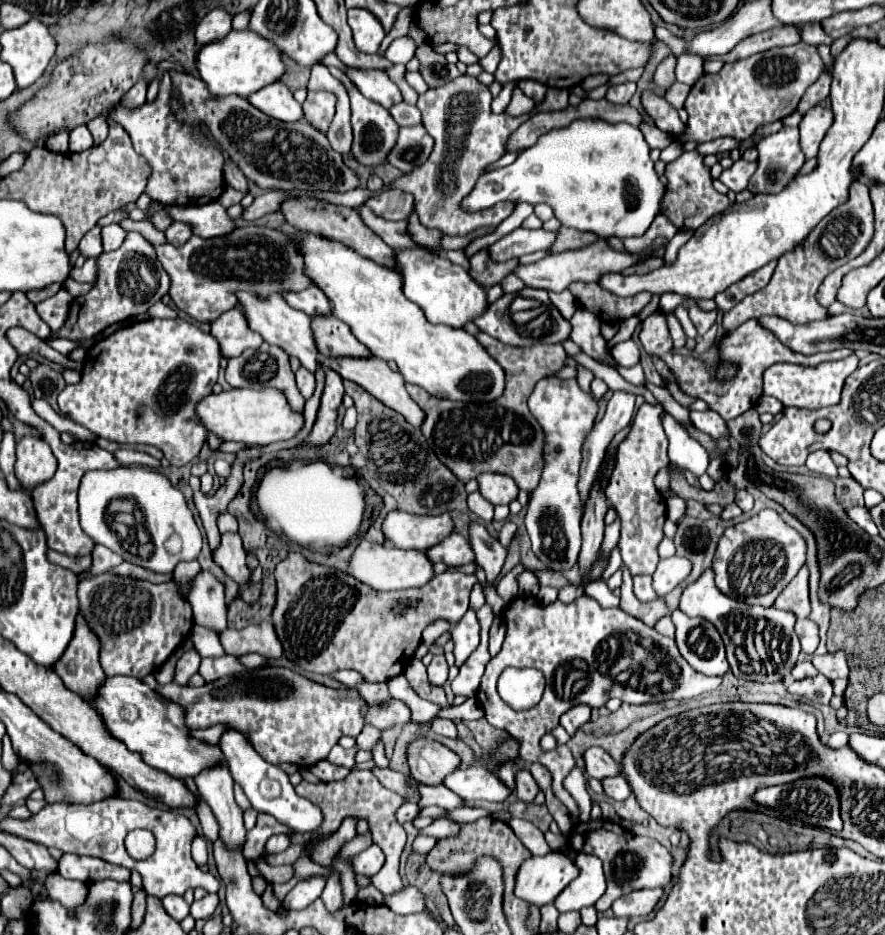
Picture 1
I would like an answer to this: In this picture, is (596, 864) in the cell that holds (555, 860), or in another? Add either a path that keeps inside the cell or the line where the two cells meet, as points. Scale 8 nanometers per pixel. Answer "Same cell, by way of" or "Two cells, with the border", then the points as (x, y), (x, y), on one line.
Two cells, with the border (553, 903), (560, 896), (560, 893), (563, 893), (564, 889), (573, 880), (576, 880), (576, 877), (579, 877), (580, 868), (575, 860)

